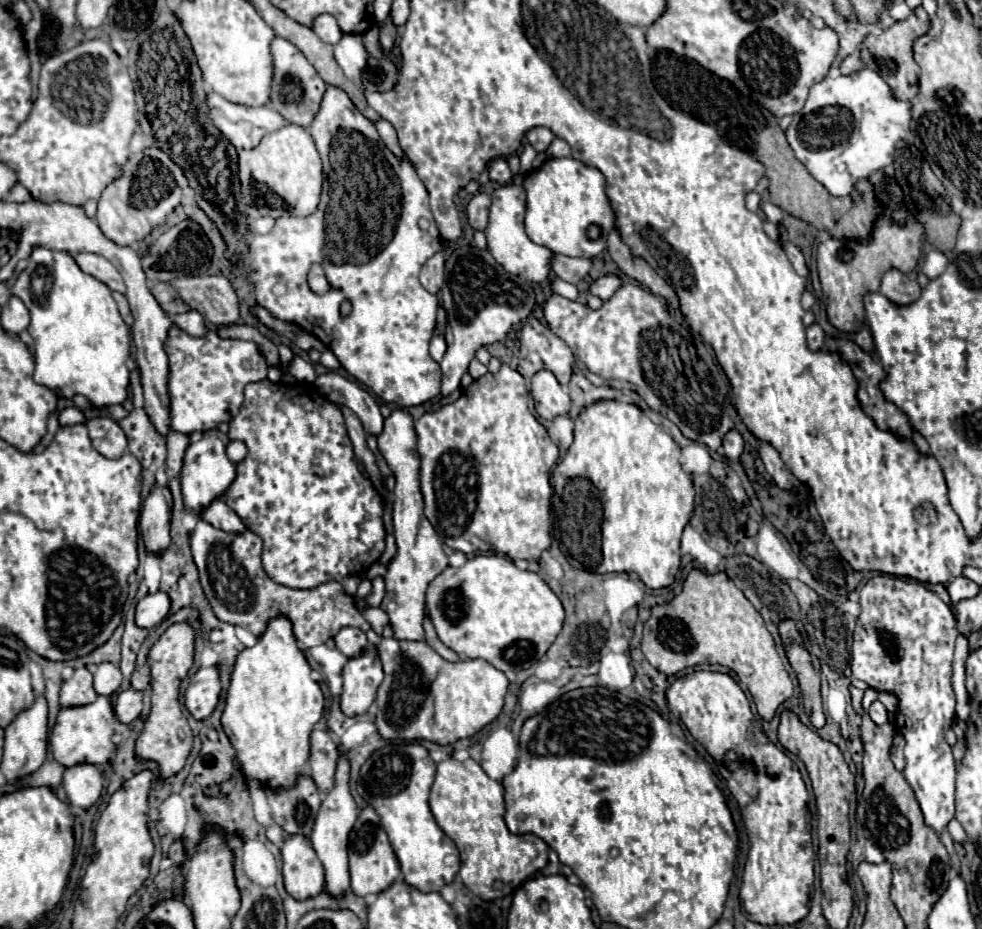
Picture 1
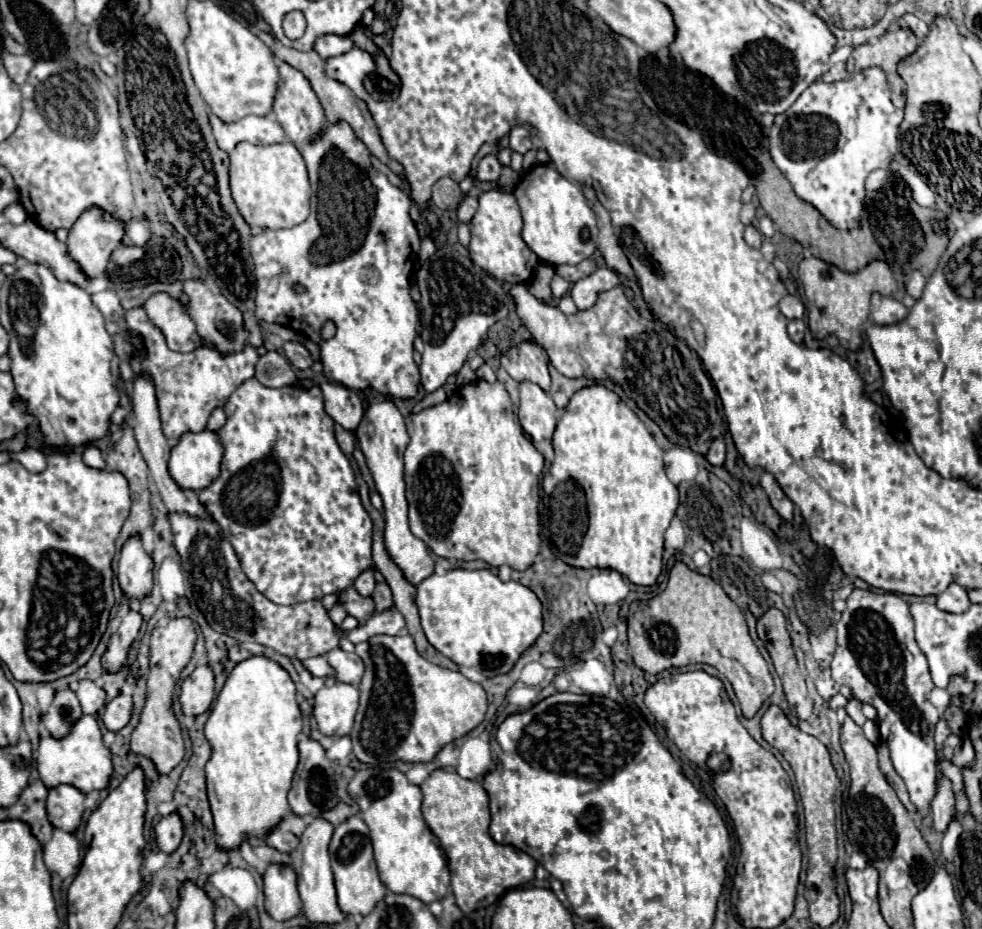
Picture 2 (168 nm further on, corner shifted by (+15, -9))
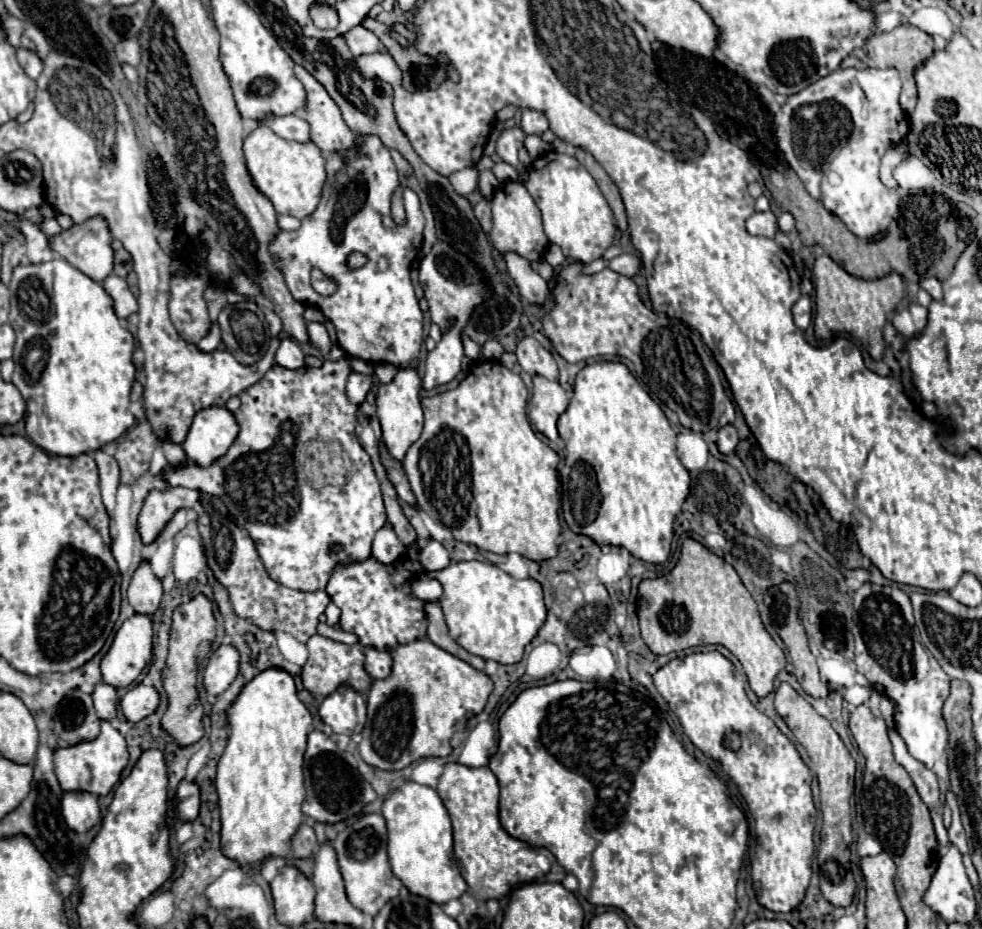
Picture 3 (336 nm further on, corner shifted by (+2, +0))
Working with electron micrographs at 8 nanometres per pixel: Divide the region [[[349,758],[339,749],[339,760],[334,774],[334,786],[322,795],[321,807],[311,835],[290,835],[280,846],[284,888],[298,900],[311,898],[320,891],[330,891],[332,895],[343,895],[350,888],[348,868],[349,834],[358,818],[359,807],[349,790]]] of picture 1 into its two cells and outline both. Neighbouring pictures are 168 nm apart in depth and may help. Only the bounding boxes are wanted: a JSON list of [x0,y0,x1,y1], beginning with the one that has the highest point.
[[308,749,359,895],[280,835,325,900]]

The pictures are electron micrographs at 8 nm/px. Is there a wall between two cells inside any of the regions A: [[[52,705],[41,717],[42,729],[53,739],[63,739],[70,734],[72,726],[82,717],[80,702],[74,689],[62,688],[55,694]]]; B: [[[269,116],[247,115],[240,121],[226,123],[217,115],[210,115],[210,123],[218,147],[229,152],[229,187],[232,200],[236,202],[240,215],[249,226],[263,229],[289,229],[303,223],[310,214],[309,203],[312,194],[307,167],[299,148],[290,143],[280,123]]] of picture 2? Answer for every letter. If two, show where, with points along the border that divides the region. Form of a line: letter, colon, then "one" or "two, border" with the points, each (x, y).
A: one
B: two, border (287, 140), (266, 145), (243, 141), (229, 152)

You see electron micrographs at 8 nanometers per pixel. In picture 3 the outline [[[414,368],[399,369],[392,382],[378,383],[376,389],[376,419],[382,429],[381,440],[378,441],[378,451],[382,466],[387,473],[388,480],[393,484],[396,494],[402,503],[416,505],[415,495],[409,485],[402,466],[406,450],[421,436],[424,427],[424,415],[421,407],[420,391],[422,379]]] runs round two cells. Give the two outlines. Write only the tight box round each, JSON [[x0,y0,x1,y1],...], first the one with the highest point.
[[376,368,424,463],[378,440,416,505]]

